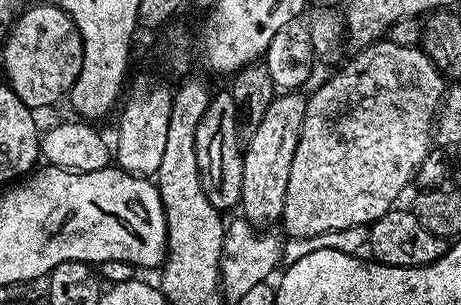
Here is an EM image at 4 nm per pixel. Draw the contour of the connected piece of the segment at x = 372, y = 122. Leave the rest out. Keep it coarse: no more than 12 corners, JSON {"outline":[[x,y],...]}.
{"outline":[[364,46],[307,99],[290,238],[367,227],[433,150],[444,72]]}

